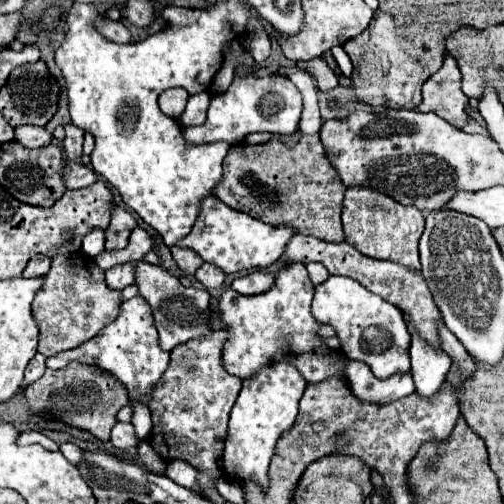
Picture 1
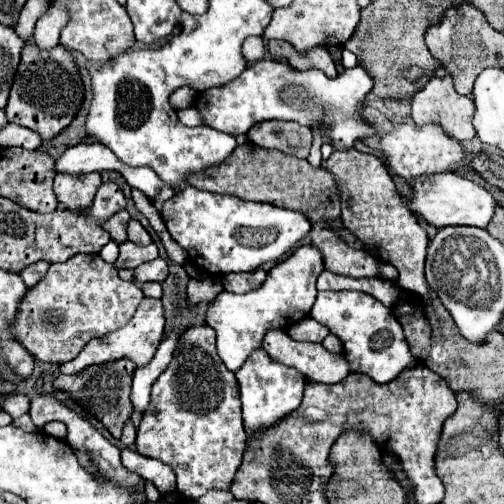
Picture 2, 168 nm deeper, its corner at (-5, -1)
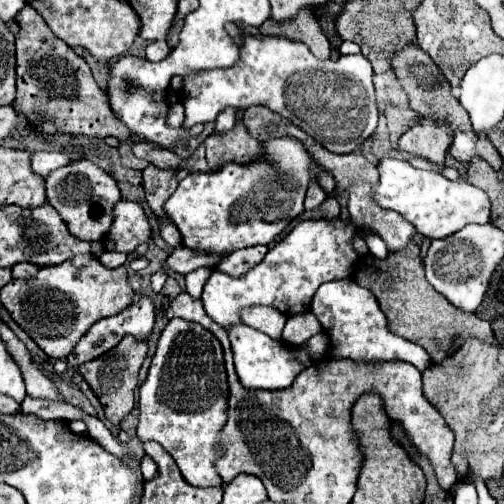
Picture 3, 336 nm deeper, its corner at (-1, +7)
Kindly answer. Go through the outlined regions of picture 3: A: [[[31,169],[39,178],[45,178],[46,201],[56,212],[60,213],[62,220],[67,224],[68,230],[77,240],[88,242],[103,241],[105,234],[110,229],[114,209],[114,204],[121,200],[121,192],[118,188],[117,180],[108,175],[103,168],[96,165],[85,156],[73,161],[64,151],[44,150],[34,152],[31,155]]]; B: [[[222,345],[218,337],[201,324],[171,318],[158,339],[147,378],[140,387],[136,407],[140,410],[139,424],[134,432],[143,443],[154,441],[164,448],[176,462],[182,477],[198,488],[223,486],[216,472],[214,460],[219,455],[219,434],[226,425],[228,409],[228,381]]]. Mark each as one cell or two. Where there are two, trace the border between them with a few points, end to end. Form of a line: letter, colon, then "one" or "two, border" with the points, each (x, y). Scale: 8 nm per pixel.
A: two, border (72, 160), (70, 163), (54, 169), (45, 179)
B: one

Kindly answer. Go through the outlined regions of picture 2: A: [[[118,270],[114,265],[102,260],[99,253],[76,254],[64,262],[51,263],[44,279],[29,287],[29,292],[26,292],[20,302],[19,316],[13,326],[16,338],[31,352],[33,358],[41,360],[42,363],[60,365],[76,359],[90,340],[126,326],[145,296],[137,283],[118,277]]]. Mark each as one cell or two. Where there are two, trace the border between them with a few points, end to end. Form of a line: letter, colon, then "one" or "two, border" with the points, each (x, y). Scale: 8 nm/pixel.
A: one

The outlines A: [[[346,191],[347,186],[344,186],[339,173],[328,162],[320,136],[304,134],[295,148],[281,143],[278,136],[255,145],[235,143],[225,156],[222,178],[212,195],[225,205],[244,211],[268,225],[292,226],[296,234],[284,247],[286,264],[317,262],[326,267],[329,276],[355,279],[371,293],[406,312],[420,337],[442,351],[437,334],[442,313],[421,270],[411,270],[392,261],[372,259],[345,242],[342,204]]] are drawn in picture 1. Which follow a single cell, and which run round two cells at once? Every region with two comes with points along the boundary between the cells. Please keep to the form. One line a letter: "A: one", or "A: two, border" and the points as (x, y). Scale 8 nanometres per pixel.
A: two, border (296, 233), (307, 234), (330, 242), (343, 241)

